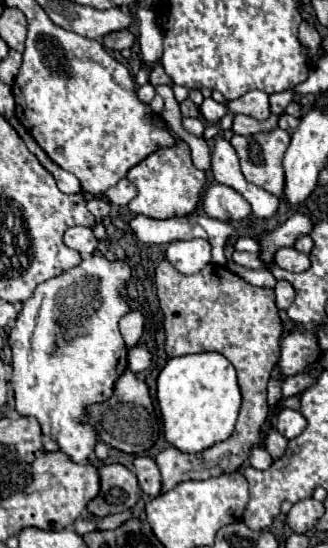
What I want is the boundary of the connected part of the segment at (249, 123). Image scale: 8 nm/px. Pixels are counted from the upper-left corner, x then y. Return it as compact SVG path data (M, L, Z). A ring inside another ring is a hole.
M237 114L232 123L231 129L234 134L249 136L249 134L257 134L257 132L265 132L265 130L271 130L277 126L277 116L269 116L265 122L259 122L251 116L243 116L243 114Z

